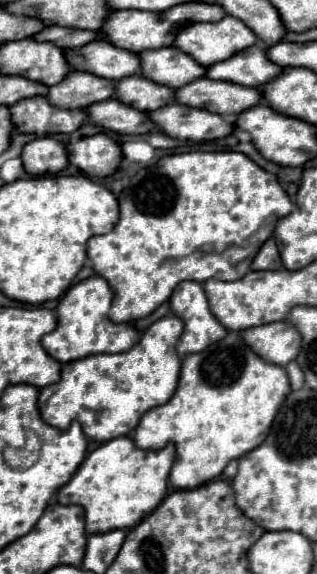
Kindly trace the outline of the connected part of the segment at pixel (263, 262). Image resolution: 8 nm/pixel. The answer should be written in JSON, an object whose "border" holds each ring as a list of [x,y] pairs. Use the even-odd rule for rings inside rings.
{"border":[[[270,237],[262,249],[258,251],[258,255],[254,257],[252,261],[252,269],[254,271],[262,271],[262,269],[272,269],[272,271],[278,271],[282,267],[282,259],[278,255],[278,247],[274,243],[274,239]]]}

